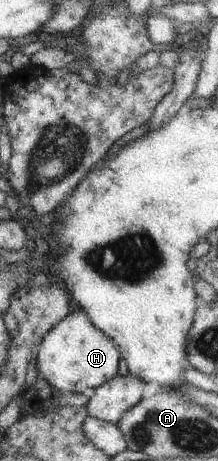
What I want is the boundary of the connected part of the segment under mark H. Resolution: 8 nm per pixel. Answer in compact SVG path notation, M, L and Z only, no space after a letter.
M76 307L42 338L36 368L38 377L60 393L83 393L86 388L98 389L104 382L116 378L120 359L113 341L92 325L86 312Z

